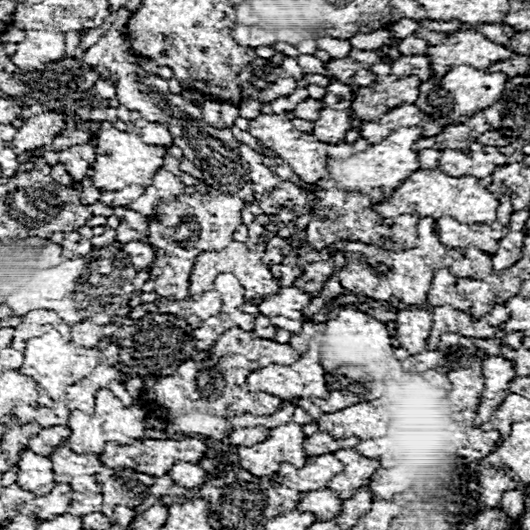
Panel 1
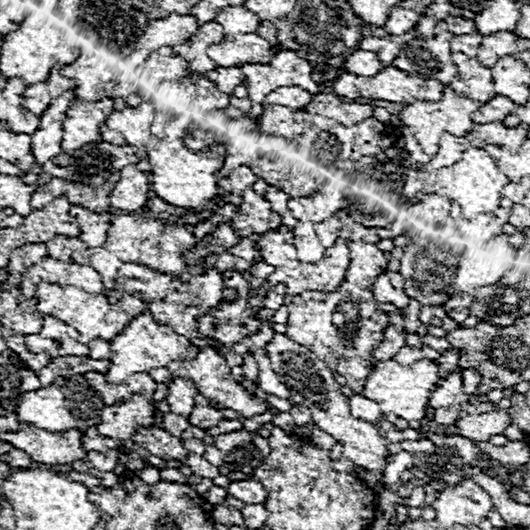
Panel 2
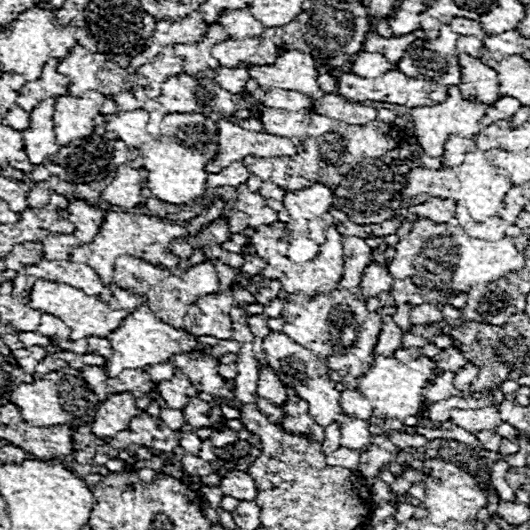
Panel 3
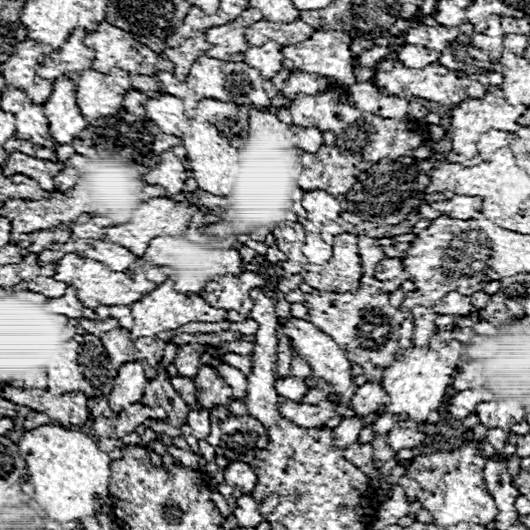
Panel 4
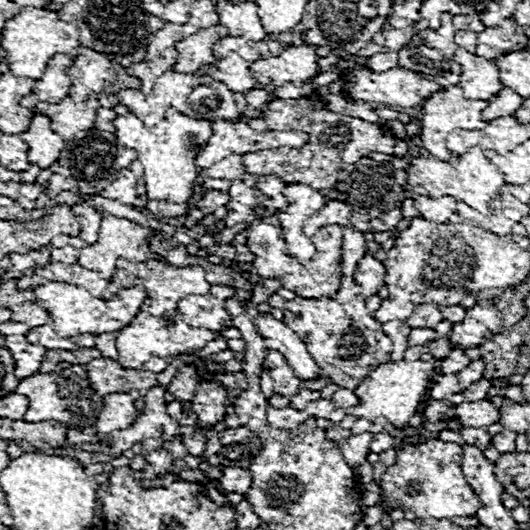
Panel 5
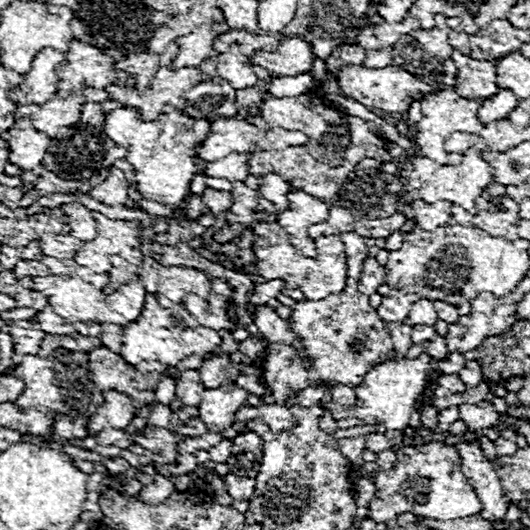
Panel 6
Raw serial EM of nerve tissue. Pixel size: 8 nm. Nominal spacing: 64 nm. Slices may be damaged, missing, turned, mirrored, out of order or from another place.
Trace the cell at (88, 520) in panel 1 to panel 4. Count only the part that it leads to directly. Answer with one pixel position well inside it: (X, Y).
(510, 24)

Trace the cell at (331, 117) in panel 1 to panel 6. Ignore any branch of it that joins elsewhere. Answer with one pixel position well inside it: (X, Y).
(190, 389)

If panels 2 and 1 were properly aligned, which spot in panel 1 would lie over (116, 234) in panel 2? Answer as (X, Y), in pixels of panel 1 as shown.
(419, 283)

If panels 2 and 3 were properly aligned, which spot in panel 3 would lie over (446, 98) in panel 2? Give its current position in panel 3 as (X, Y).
(451, 100)

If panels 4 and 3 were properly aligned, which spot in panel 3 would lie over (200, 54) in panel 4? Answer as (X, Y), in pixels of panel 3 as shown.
(170, 68)

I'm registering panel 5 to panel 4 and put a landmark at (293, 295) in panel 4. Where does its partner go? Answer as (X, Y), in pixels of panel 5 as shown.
(272, 304)

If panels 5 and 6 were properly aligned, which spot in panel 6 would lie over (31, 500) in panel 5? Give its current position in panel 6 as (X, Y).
(15, 497)

